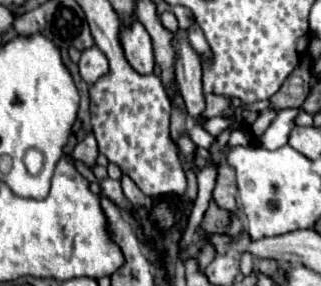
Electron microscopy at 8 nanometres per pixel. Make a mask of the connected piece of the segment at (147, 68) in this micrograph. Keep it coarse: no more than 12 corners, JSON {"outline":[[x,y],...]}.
{"outline":[[143,24],[121,28],[125,58],[139,74],[153,74],[155,56]]}

